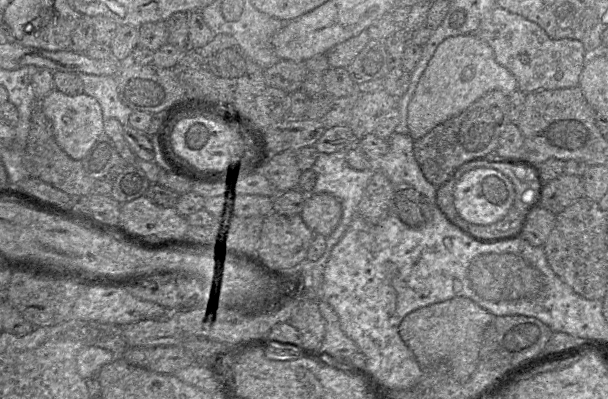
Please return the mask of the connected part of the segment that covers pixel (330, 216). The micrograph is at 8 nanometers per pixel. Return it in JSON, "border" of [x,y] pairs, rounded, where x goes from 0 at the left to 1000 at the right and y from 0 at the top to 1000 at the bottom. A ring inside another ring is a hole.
{"border":[[[503,486],[493,541],[516,586],[539,594],[561,554],[563,516],[544,486]]]}

